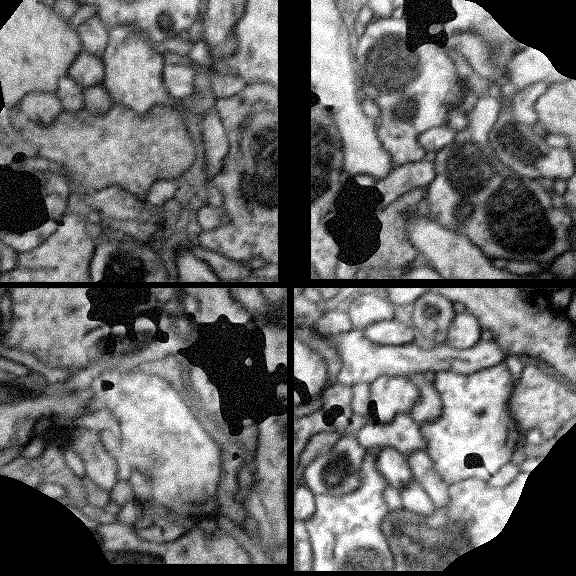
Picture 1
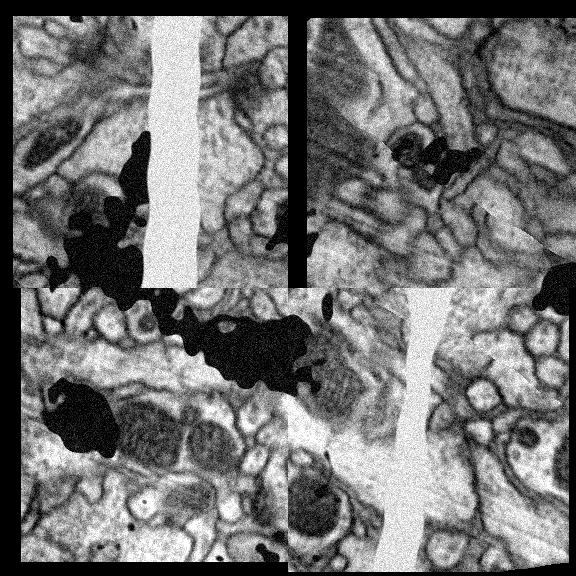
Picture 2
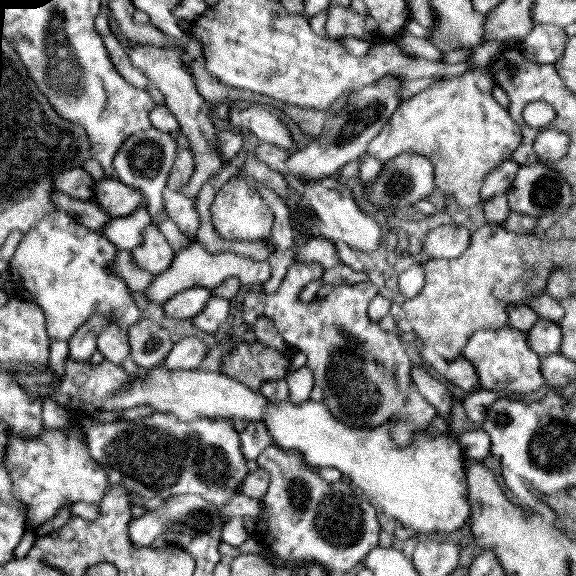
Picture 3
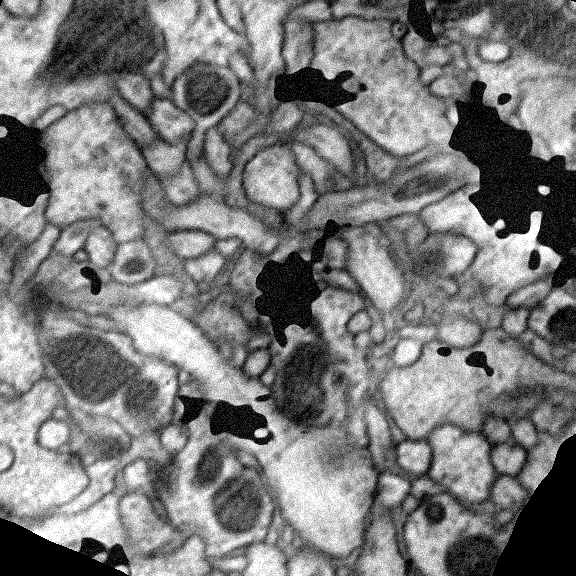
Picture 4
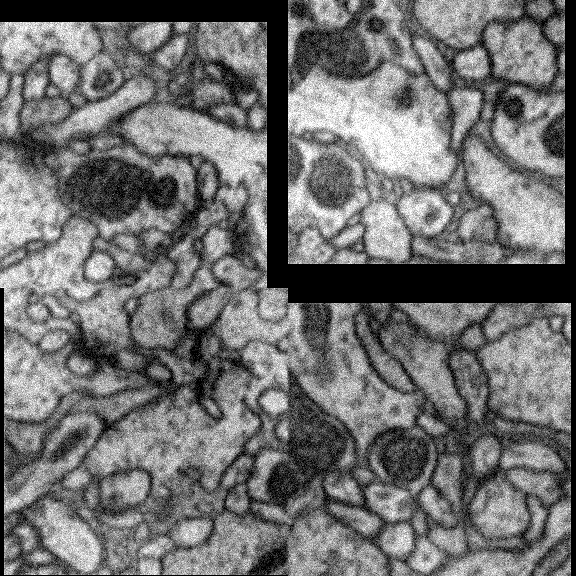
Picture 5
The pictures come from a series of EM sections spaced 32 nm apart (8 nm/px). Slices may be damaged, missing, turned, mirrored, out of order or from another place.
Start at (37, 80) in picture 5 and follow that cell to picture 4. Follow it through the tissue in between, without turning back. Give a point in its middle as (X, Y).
(74, 239)

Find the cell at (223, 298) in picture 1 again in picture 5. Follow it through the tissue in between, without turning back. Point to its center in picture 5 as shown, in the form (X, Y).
(72, 541)

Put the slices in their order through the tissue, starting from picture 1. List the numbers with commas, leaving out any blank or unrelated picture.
1, 2, 3, 4, 5

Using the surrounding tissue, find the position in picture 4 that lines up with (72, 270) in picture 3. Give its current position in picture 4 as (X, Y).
(94, 166)

